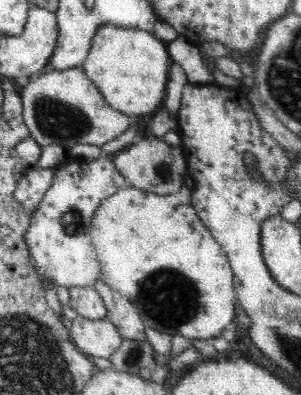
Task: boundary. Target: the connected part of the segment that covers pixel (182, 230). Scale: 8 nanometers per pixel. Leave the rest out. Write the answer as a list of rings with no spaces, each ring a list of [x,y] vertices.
[[[129,185],[120,189],[96,208],[88,236],[98,255],[99,278],[130,299],[145,324],[158,332],[191,339],[220,337],[222,330],[234,320],[237,296],[230,263],[220,243],[191,205],[191,190],[186,186],[169,195],[158,195]]]

